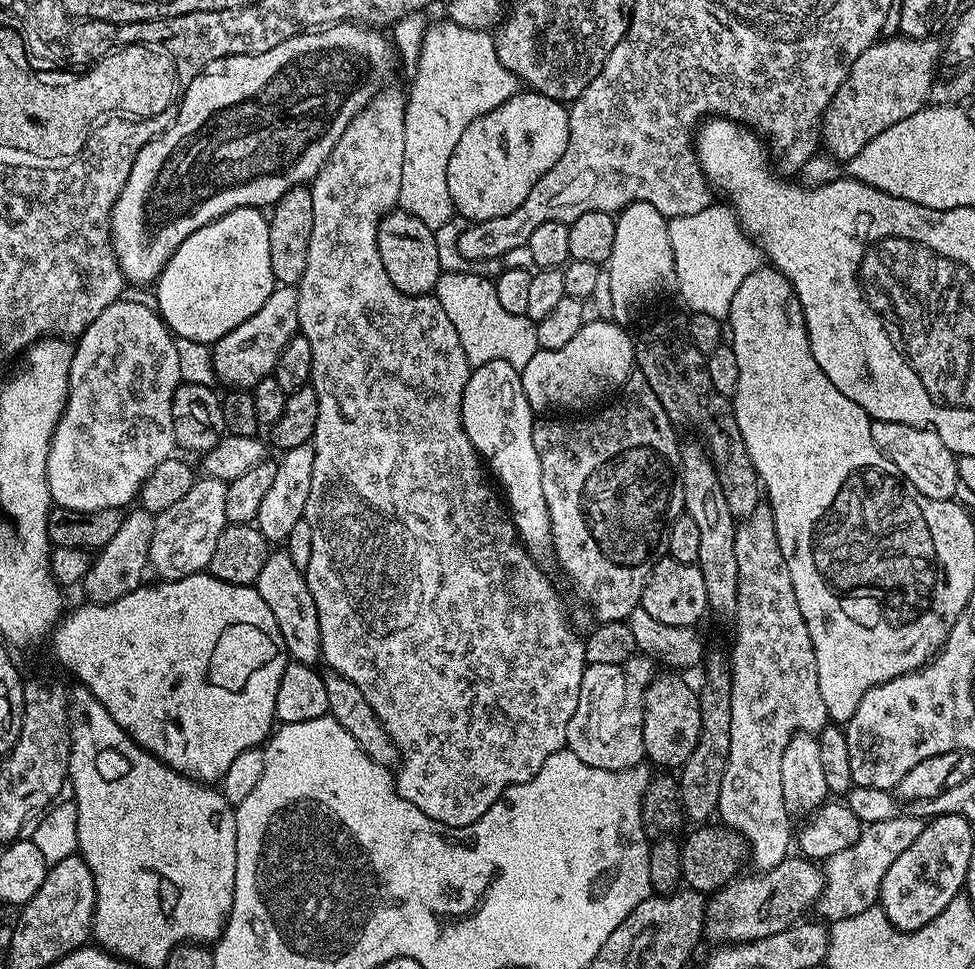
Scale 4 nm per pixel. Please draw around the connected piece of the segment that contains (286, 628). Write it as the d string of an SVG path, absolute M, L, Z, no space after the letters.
M285 550L269 551L266 562L262 566L262 574L258 574L254 586L258 594L262 594L262 602L270 606L270 614L274 614L274 622L278 622L278 630L282 630L282 642L286 646L289 657L297 664L315 665L322 656L318 610L304 573L291 562L290 554Z

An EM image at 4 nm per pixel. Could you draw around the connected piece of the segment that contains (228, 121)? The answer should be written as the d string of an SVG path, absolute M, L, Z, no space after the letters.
M345 22L321 27L315 31L303 32L266 53L224 57L221 60L210 62L204 72L198 74L194 82L190 83L189 88L183 91L180 99L180 113L167 125L169 128L161 136L153 135L148 143L143 144L140 148L140 153L136 155L136 161L130 170L130 178L126 186L122 186L122 194L112 207L112 245L125 281L129 285L151 285L162 274L162 270L168 264L169 258L178 250L178 246L186 242L186 238L190 238L194 230L239 208L267 209L276 204L278 198L282 198L282 194L315 180L322 166L330 158L334 146L338 146L338 138L342 138L346 126L350 126L353 118L389 83L388 75L392 72L392 63L395 60L397 62L398 53L393 47L393 41L383 31L375 27L361 26L356 22Z

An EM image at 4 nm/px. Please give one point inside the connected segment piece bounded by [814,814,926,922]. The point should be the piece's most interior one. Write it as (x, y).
(852, 878)

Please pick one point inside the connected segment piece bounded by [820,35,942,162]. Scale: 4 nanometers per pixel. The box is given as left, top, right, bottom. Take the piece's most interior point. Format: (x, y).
(891, 80)

